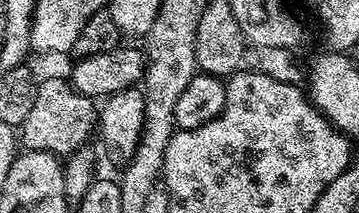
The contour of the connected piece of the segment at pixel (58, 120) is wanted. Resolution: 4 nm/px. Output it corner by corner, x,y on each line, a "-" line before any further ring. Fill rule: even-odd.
67,78
64,79
43,79
36,84
36,96
34,105
30,108
30,113
26,121
18,128
18,139
29,151
49,151
61,157
67,157
79,147
85,146
89,142
88,134
93,134
98,123
98,107
93,96
78,93
72,87

